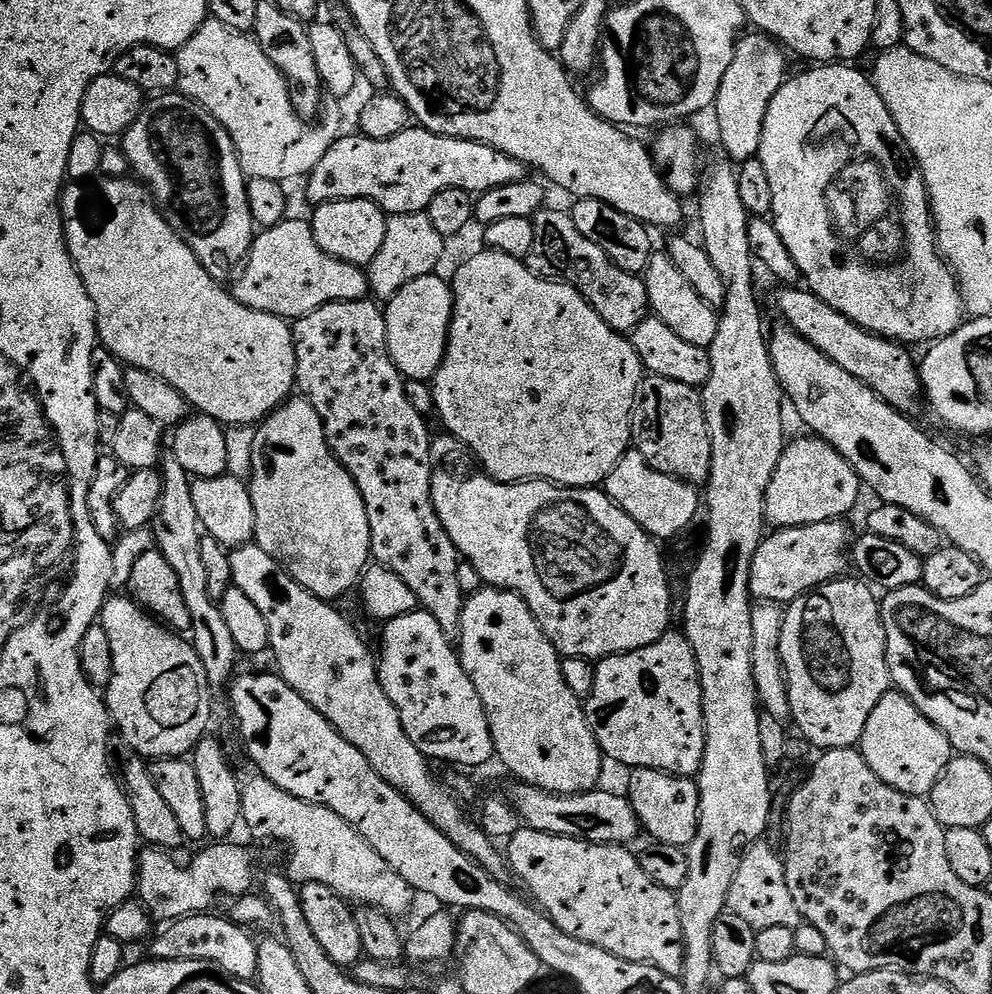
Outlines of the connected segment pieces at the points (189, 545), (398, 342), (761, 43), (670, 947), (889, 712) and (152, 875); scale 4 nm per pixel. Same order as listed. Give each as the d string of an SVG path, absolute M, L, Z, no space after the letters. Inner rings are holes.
M172 451L163 453L158 465L162 478L162 498L156 511L156 518L150 529L155 536L155 547L170 562L174 574L178 574L178 582L182 586L182 598L186 602L186 610L190 610L192 627L190 640L194 645L198 658L208 675L208 683L213 689L227 685L233 679L236 668L238 649L226 626L226 618L222 618L220 605L210 598L210 586L206 586L206 565L202 562L202 529L198 510L194 510L193 477L174 458Z
M440 274L414 278L410 282L399 285L395 289L392 301L384 308L386 318L386 342L390 350L390 358L396 369L405 380L431 381L436 371L442 366L442 358L446 354L448 335L450 334L450 322L452 321L452 286L447 279Z
M745 35L737 43L730 70L726 70L726 78L722 78L720 93L716 96L714 105L716 120L720 123L720 144L729 156L725 157L732 162L759 157L766 110L789 75L788 64L784 61L785 49L771 36L755 35Z
M521 827L511 833L506 863L513 877L517 876L528 887L527 895L570 938L598 946L623 960L649 964L677 978L684 965L682 918L678 914L676 893L658 886L642 870L640 857L634 851L618 844L591 844L574 838L542 834L533 828Z
M889 690L882 702L874 706L874 714L870 714L866 730L862 730L858 750L866 758L870 770L874 770L886 786L894 786L894 790L902 794L921 798L931 793L954 755L948 736L942 734L942 730L938 730L934 722L910 702L910 698L895 690Z
M212 842L204 848L189 864L179 864L171 851L155 846L145 847L144 853L138 856L138 900L143 904L148 915L153 921L173 922L182 919L184 916L196 913L207 913L215 909L216 899L219 896L232 896L239 898L247 896L253 891L252 883L256 880L256 860L248 848L240 844L228 844L232 842Z

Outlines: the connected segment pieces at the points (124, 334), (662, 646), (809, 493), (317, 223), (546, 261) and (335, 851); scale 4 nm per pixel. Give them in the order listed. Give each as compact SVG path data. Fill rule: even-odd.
M104 178L100 182L101 184L93 190L92 196L84 189L87 187L83 183L72 182L65 187L60 197L60 215L64 218L64 237L68 239L68 252L72 255L74 266L96 307L96 330L99 343L121 364L138 370L146 370L150 374L158 374L158 378L174 386L174 390L178 390L178 394L182 394L182 398L186 398L189 405L199 415L214 418L225 426L259 425L260 421L265 420L272 411L289 399L296 388L296 355L294 354L292 324L281 320L279 316L255 312L252 308L242 306L242 302L238 302L221 281L215 280L201 266L194 250L190 250L190 246L186 246L186 242L182 242L179 234L168 225L163 211L158 207L152 193L145 185L132 178Z
M669 630L650 646L621 652L619 656L606 656L599 661L594 674L594 690L588 695L584 712L601 753L609 761L617 760L628 770L649 768L668 772L672 776L696 778L699 777L704 757L704 695L694 650L688 637L676 632Z
M803 435L785 443L782 458L774 470L774 478L770 478L770 486L766 490L764 519L773 529L839 520L847 517L847 512L854 511L860 500L862 481L850 462L846 462L846 458L842 458L834 446L819 436Z
M339 200L329 204L318 204L313 212L316 213L310 216L312 233L326 255L357 266L368 266L375 261L378 250L382 250L382 238L386 238L388 216L373 200Z
M541 210L532 220L534 250L526 261L528 269L543 280L557 280L578 290L586 302L615 332L630 334L650 314L648 295L643 279L637 273L627 272L616 265L599 246L594 246L574 226L571 215L564 212Z
M255 778L241 787L243 827L256 840L277 840L292 853L288 856L286 875L293 882L322 882L334 889L343 900L356 906L380 908L387 916L400 918L412 904L412 887L390 866L380 863L380 856L365 844L362 834L350 826L334 810L294 798L274 782Z

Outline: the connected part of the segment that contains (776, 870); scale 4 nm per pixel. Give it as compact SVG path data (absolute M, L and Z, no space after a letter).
M766 840L756 841L741 856L738 874L735 875L727 904L730 912L745 920L756 931L775 926L786 926L794 930L803 923L803 916L786 884L783 859Z

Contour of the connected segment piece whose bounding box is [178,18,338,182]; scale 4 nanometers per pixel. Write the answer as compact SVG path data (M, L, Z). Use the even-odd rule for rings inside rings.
M209 18L179 48L178 56L182 61L179 95L206 109L223 126L226 134L230 134L245 177L270 178L281 182L296 180L299 176L300 179L307 177L314 166L322 162L322 156L338 138L334 121L321 119L319 122L309 122L300 119L292 105L283 74L276 69L274 62L270 62L270 58L266 58L262 46L251 35L236 32L222 22Z

